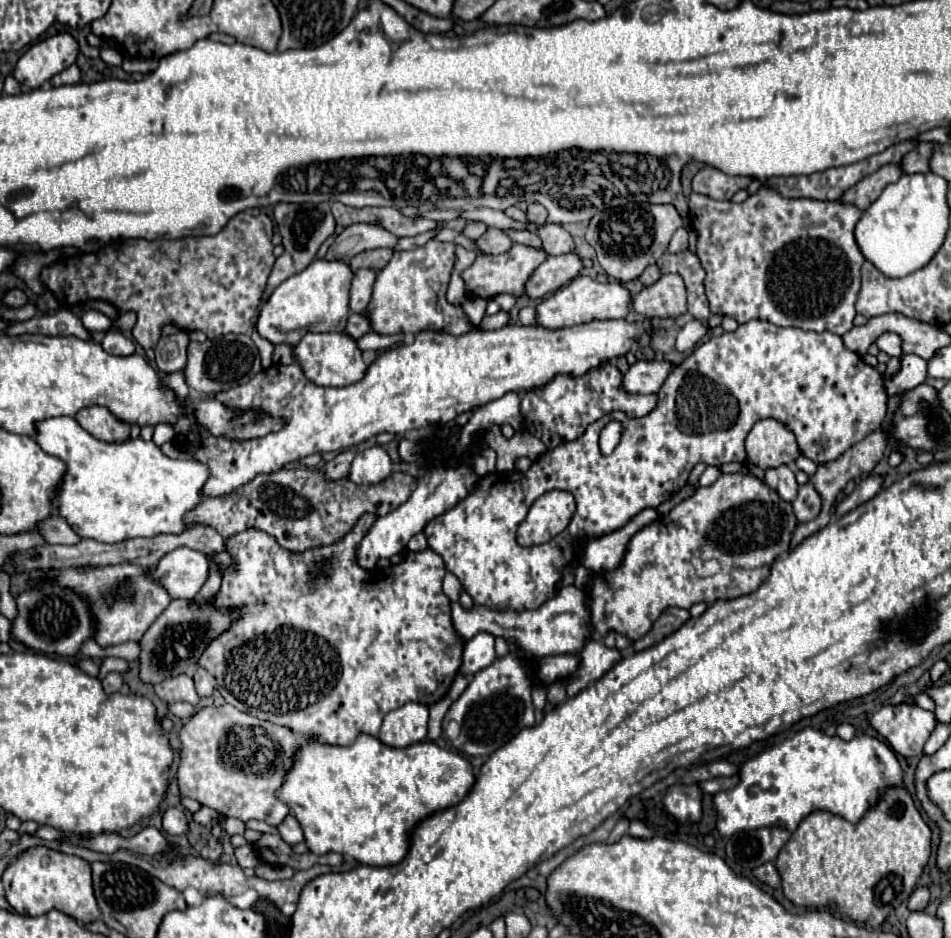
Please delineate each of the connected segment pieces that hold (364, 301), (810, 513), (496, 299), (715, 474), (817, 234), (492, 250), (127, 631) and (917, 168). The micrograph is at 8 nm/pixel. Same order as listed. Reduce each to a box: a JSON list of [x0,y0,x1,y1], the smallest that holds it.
[[351,270,375,312],[793,484,821,524],[487,294,515,314],[699,466,721,486],[689,184,865,336],[477,228,511,254],[31,564,169,646],[901,142,933,174]]

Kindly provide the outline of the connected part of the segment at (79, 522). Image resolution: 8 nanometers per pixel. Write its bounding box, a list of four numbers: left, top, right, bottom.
[37,416,209,542]

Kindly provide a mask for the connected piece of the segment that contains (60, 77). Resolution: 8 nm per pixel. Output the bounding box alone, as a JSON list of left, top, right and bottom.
[51,64,81,86]

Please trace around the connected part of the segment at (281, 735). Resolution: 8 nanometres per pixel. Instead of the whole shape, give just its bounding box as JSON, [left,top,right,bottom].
[177,704,299,826]

